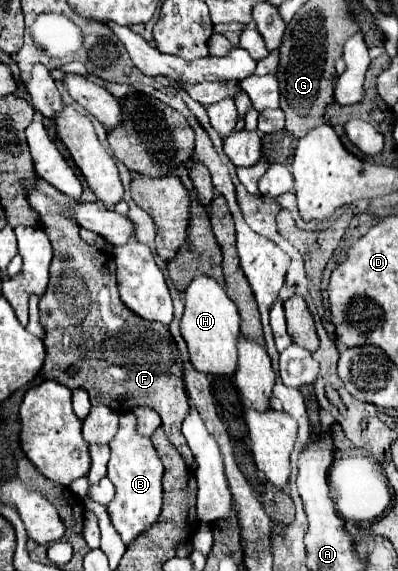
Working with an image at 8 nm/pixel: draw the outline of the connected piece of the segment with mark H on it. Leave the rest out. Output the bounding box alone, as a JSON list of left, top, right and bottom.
[181,276,239,376]

